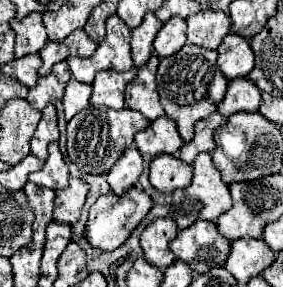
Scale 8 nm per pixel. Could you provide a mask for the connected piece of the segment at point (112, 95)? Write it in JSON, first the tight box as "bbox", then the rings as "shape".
{"bbox":[91,69,137,109],"shape":[[[129,69],[125,73],[117,71],[101,71],[93,81],[93,93],[91,93],[91,105],[103,105],[111,109],[123,109],[125,107],[125,85],[137,75],[137,69]]]}

